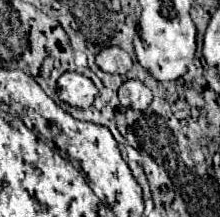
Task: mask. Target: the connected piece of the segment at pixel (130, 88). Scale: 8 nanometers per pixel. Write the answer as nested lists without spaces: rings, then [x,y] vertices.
[[[128,80],[120,86],[120,104],[134,110],[146,110],[152,102],[152,92],[138,80]]]

